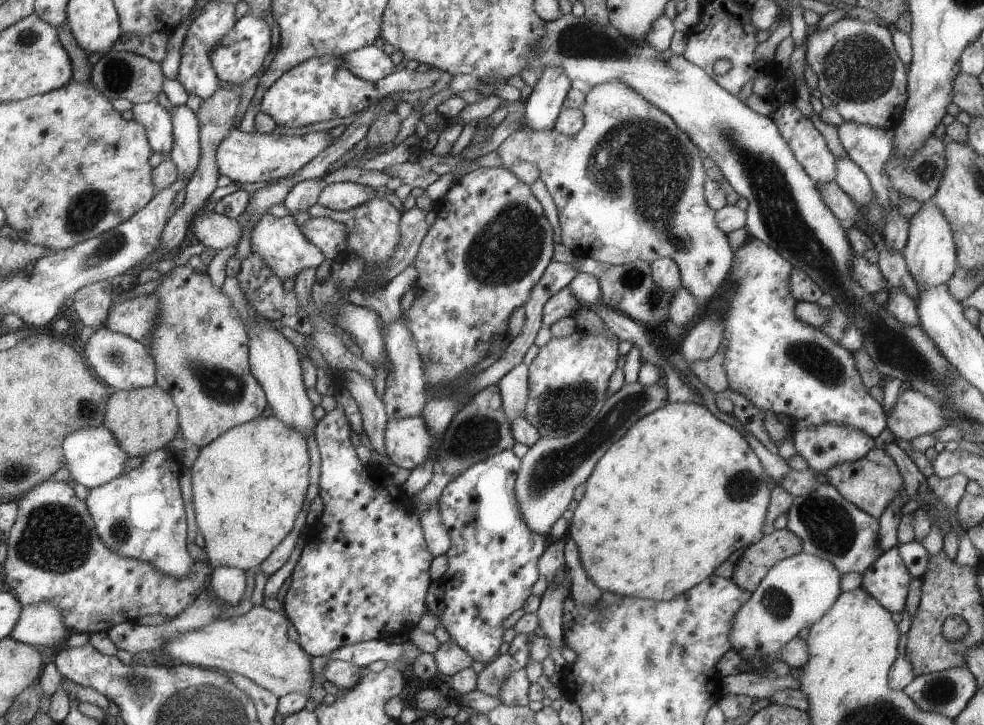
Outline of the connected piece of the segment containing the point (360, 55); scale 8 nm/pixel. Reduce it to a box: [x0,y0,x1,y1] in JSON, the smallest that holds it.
[342,46,394,81]

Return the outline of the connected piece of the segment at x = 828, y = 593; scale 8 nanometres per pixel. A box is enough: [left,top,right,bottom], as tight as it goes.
[728,551,842,679]

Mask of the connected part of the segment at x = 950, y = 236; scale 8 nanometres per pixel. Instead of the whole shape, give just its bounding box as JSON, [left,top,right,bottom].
[902,201,958,286]

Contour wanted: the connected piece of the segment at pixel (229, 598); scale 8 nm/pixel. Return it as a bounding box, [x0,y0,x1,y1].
[210,566,246,607]

